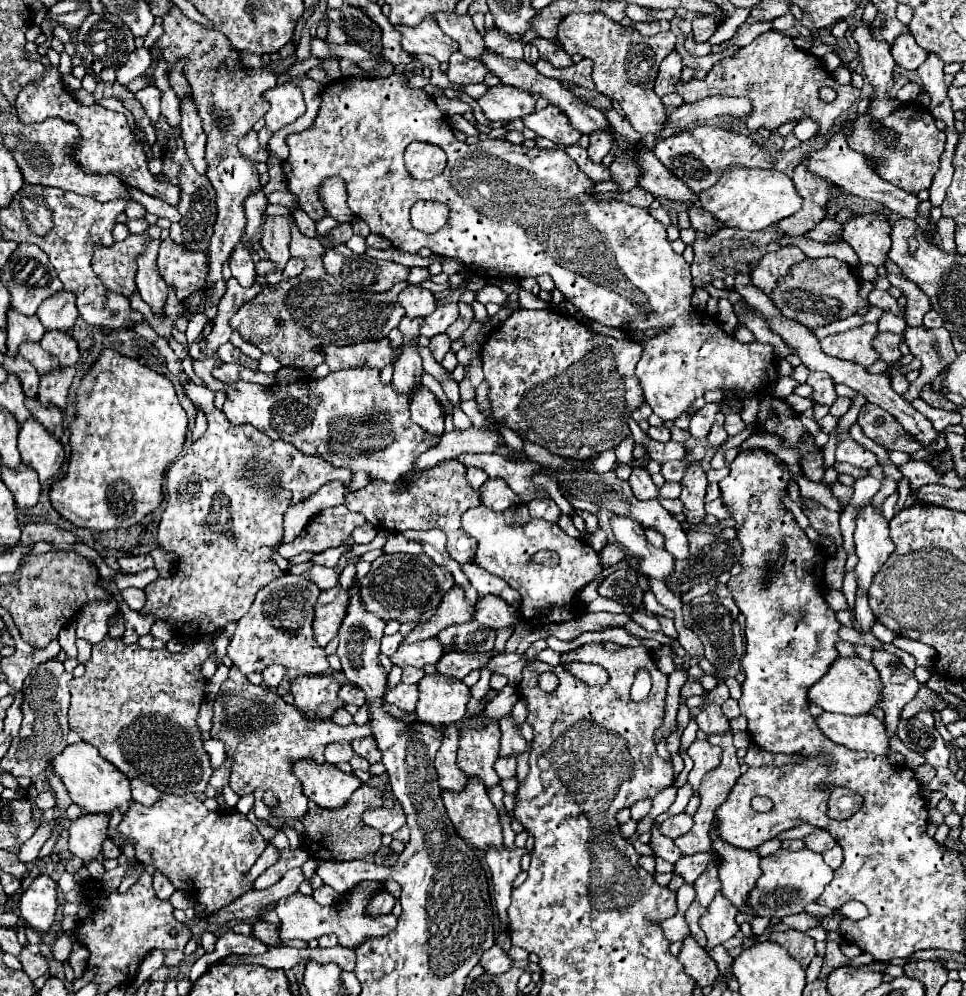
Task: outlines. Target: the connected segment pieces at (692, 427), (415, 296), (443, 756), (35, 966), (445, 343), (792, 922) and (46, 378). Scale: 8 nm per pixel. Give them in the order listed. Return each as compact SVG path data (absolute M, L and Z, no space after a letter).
M705 404L701 410L697 410L691 418L691 424L689 424L689 432L691 436L695 438L705 438L709 434L709 428L715 420L715 414L719 412L721 408L717 404Z
M409 284L401 294L399 294L399 302L405 308L409 318L417 318L417 316L429 316L435 310L435 296L433 292L421 288L421 286L413 286Z
M443 736L441 748L437 750L435 756L435 770L439 776L439 786L443 790L453 790L461 792L467 784L467 776L463 770L457 768L457 740L459 736Z
M23 950L23 952L17 956L17 960L21 962L23 972L25 972L31 980L35 980L35 978L39 978L39 976L43 976L43 974L47 972L47 960L45 960L41 954L31 954L29 950Z
M439 334L437 338L433 338L431 340L431 344L429 344L429 350L431 350L431 354L433 354L433 358L437 360L437 362L441 362L443 360L443 356L449 352L449 338L445 338L443 334Z
M795 914L781 918L783 924L787 924L789 928L797 928L797 930L801 930L801 932L809 930L811 926L817 926L819 920L821 920L821 918L815 918L815 916L809 916L809 914Z
M59 368L53 370L53 374L43 374L41 384L39 384L39 400L41 402L51 402L57 404L61 410L65 410L65 400L67 400L67 390L73 382L75 368Z

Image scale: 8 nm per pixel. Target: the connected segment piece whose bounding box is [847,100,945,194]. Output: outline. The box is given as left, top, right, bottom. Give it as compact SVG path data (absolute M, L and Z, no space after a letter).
M911 100L911 102L905 102L893 114L889 114L885 122L881 122L881 126L895 132L895 140L889 146L885 146L879 140L879 136L875 136L873 118L865 114L855 120L853 130L847 136L849 148L853 148L855 152L867 158L873 158L877 162L877 174L885 178L889 184L895 184L901 190L907 190L911 194L917 194L919 190L927 190L931 186L935 172L939 170L939 156L945 146L945 132L941 132L935 126L933 114L917 100Z

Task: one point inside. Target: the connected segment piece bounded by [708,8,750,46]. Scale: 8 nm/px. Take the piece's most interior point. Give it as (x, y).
(726, 31)

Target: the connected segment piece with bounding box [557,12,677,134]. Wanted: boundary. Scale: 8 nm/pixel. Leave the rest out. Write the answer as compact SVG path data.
M575 12L561 20L557 40L569 54L581 54L583 58L591 58L595 62L593 82L597 92L617 102L639 134L659 134L665 128L667 112L661 98L655 94L653 84L661 60L675 50L677 36L673 32L641 36L635 28L625 28L607 18L603 12Z

